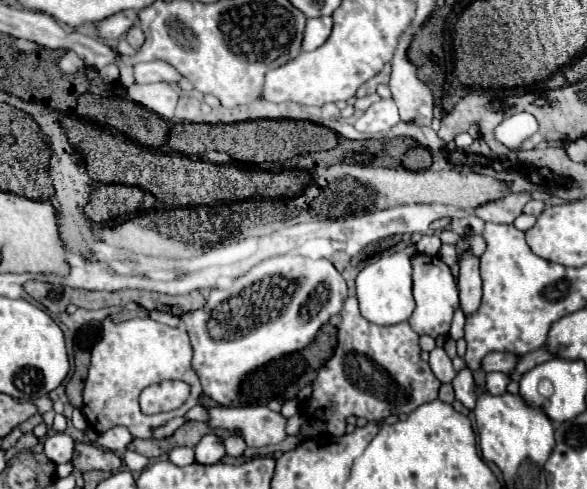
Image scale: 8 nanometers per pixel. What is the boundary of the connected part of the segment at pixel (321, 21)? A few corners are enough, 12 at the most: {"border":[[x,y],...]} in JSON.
{"border":[[332,17],[308,19],[302,51],[312,51],[332,33]]}

